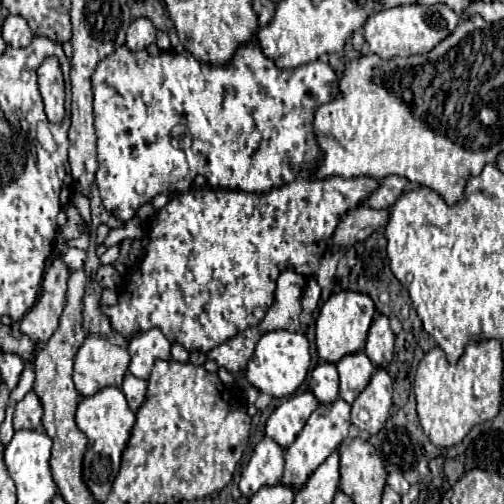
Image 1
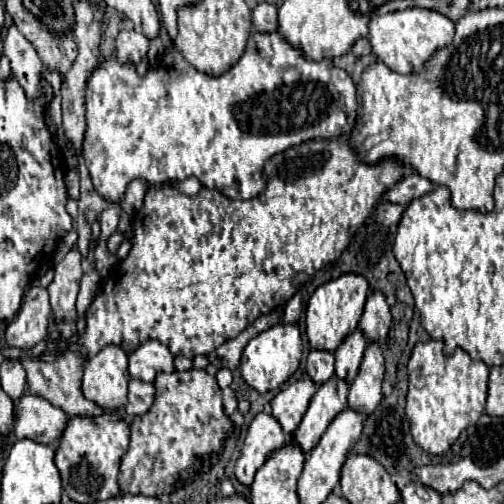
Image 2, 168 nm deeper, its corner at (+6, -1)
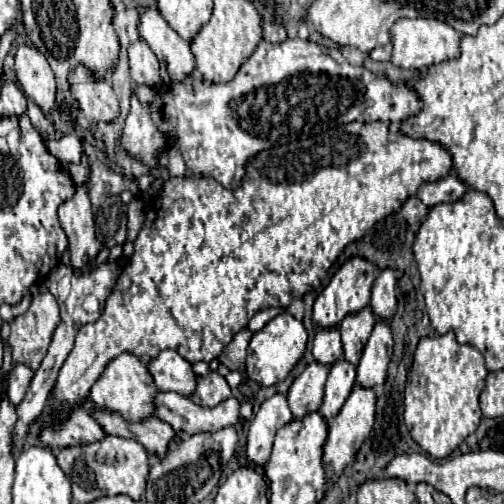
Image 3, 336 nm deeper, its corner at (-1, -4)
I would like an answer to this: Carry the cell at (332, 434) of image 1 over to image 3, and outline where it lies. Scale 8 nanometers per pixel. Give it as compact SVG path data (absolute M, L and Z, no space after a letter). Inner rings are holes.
M338 360L330 368L324 402L318 410L324 420L330 420L336 416L336 412L340 412L340 408L344 406L354 388L354 380L356 380L356 368L352 368L352 364L348 364L346 360Z

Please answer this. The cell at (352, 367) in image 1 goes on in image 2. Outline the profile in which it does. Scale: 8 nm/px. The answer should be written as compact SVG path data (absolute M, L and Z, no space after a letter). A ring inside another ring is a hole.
M355 329L345 337L345 341L335 349L335 375L345 379L347 383L353 381L357 375L357 369L361 365L361 357L365 351L365 337L361 329Z

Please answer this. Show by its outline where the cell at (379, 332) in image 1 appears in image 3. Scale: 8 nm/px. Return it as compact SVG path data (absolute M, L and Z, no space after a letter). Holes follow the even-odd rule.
M384 270L378 274L372 286L370 308L378 320L390 320L396 312L396 296L398 296L398 280L396 272Z

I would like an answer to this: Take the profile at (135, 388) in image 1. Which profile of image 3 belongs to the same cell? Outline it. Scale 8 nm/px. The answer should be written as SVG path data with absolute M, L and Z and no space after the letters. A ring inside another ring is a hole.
M158 392L154 398L154 416L186 434L216 432L240 418L240 402L232 396L216 408L200 408L176 392Z

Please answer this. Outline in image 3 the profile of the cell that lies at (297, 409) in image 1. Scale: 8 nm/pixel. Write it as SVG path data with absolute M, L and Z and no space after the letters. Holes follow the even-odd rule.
M312 362L292 382L288 390L288 406L296 420L302 420L304 416L318 412L324 398L326 376L328 376L328 368L318 362Z

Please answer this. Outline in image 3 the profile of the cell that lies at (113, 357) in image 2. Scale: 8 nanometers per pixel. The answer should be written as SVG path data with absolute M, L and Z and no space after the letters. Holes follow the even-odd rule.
M122 352L116 358L112 358L102 376L96 380L96 384L90 390L90 398L96 408L106 408L118 412L124 420L144 420L152 416L152 400L156 396L156 386L152 382L152 376L134 354Z

